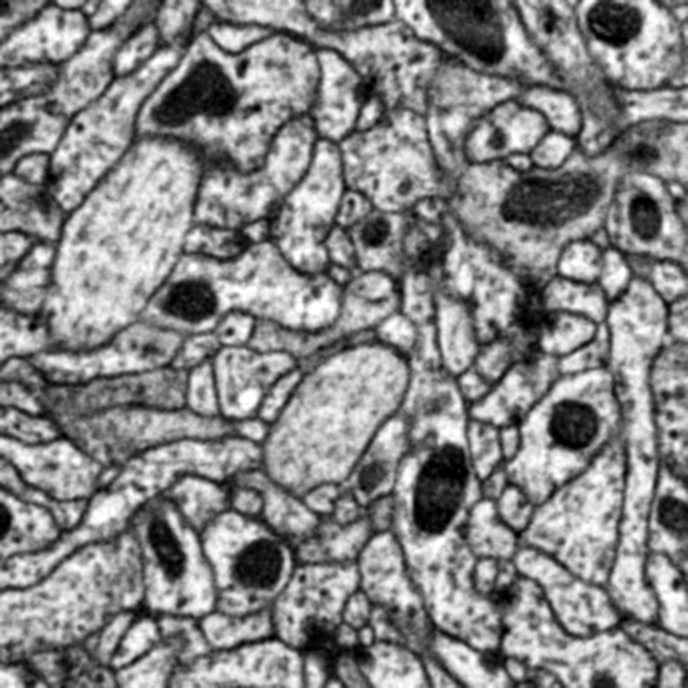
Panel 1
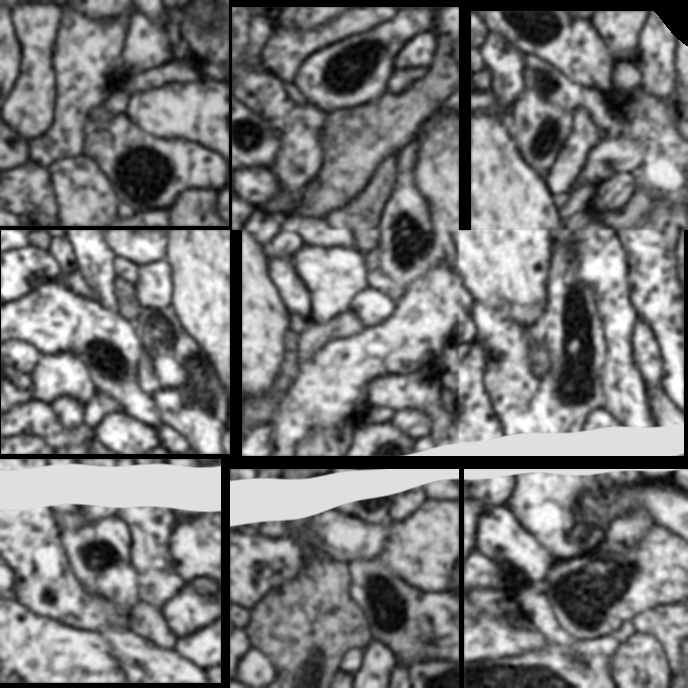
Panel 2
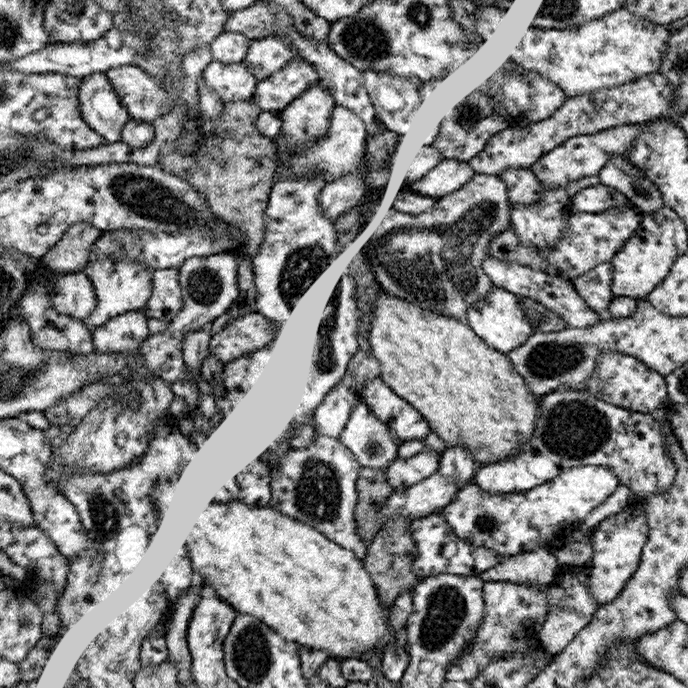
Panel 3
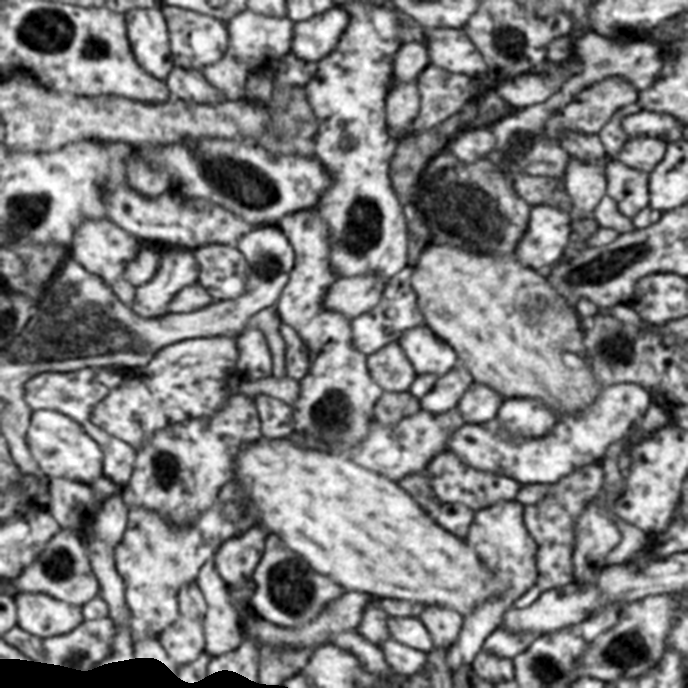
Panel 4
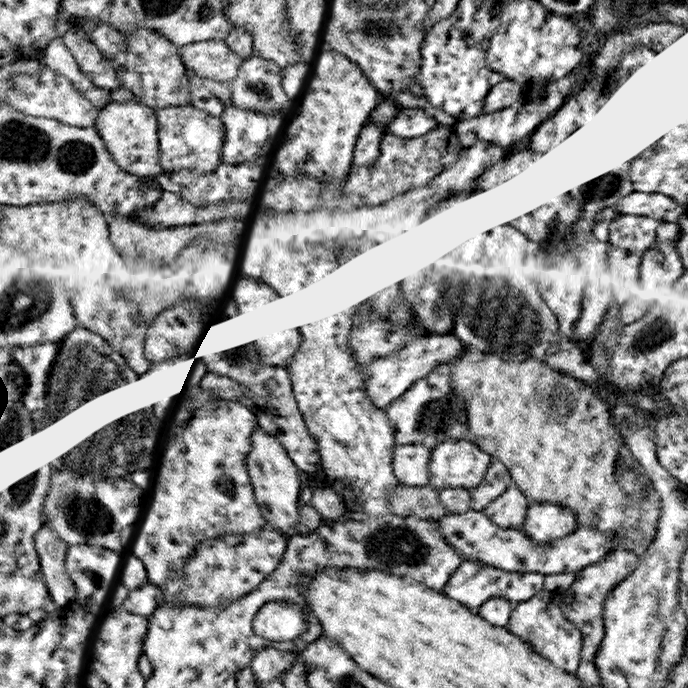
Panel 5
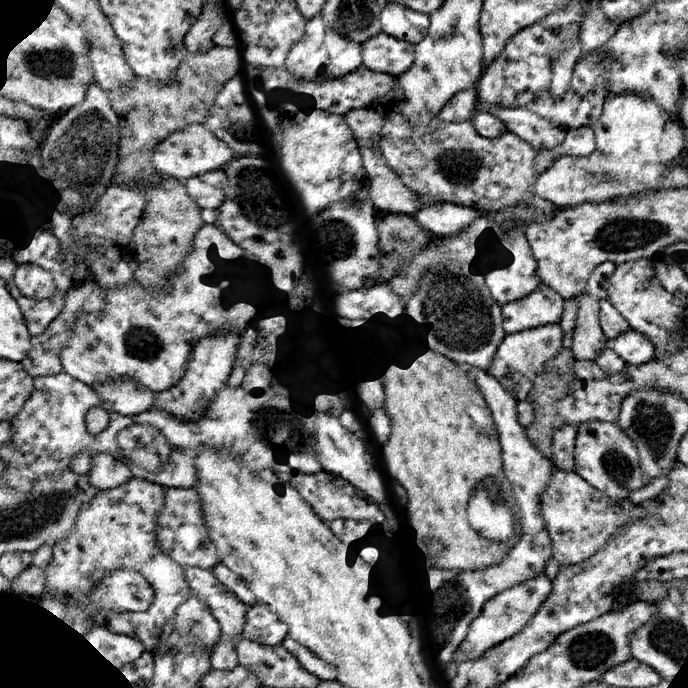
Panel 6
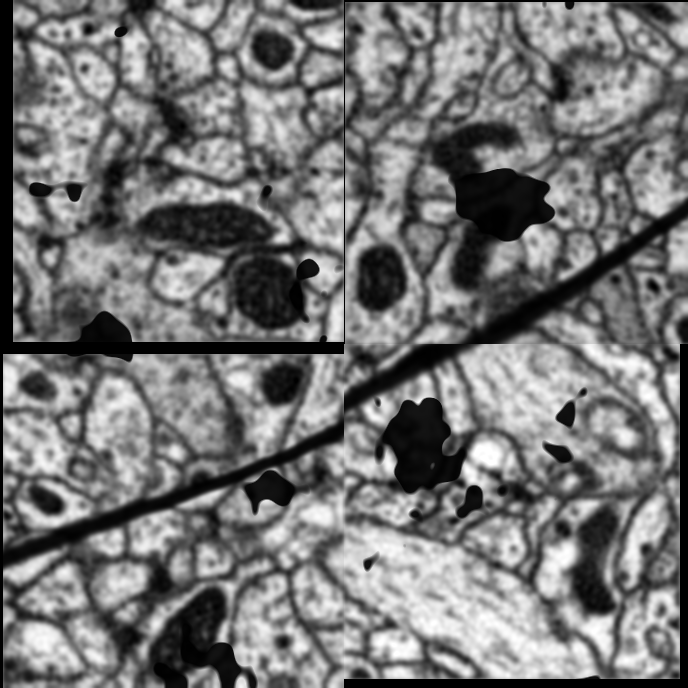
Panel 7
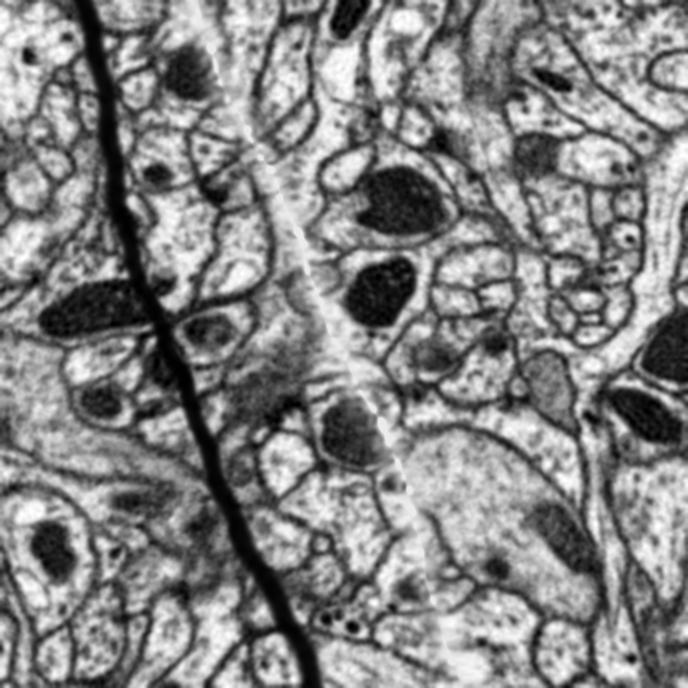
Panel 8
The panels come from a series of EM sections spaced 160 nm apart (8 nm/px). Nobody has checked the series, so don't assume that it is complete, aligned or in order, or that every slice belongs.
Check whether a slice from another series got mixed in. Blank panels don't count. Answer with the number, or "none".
none

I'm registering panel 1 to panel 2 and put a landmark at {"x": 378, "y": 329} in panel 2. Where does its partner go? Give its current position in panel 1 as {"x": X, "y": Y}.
{"x": 259, "y": 308}

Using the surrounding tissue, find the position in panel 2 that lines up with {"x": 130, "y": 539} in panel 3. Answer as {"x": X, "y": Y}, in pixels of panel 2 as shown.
{"x": 570, "y": 257}

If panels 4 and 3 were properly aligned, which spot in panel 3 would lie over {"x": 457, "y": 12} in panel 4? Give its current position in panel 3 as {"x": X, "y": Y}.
{"x": 394, "y": 69}

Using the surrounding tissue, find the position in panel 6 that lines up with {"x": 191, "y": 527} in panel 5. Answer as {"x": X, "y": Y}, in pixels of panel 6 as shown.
{"x": 120, "y": 332}

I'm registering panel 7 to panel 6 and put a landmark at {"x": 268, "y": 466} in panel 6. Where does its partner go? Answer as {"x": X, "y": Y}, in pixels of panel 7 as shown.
{"x": 346, "y": 498}

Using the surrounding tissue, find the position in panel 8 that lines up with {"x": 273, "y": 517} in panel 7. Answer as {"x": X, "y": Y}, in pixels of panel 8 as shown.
{"x": 242, "y": 586}

